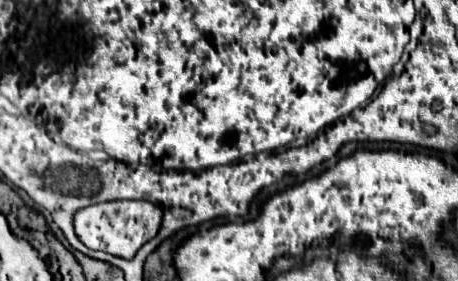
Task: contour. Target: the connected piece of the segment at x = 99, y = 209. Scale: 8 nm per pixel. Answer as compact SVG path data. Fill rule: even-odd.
M116 200L116 202L100 202L92 204L80 212L76 212L74 228L78 238L94 250L104 250L108 254L130 260L148 240L152 240L162 224L162 208L152 202L134 202L134 200Z

